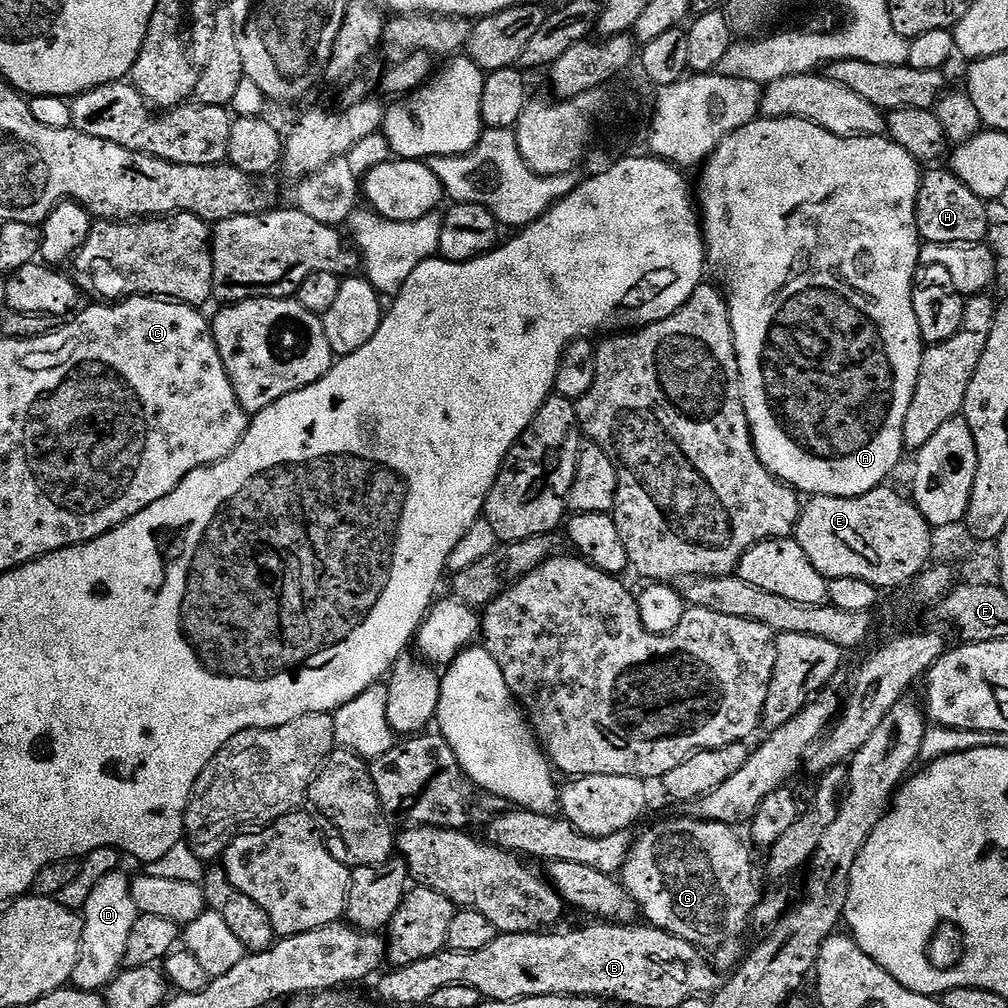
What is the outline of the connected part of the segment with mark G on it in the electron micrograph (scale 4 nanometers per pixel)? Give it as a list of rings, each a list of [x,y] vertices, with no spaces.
[[[681,815],[680,820],[664,820],[660,824],[661,832],[655,836],[654,833],[648,832],[644,837],[635,841],[632,853],[629,854],[628,860],[622,869],[622,883],[624,889],[628,891],[634,898],[637,909],[644,912],[643,919],[647,921],[653,928],[661,928],[670,934],[674,934],[678,938],[682,938],[686,942],[696,945],[701,950],[709,950],[708,948],[716,948],[719,944],[724,944],[727,940],[732,940],[735,936],[740,936],[748,928],[748,923],[753,923],[756,914],[756,905],[759,904],[762,895],[762,888],[756,885],[756,868],[752,865],[753,849],[739,836],[735,827],[726,824],[715,824],[714,822],[702,822],[701,820],[693,820],[692,817]]]

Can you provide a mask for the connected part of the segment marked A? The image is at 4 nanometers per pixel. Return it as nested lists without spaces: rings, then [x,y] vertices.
[[[757,118],[752,120],[742,130],[730,134],[725,140],[714,149],[711,156],[702,165],[704,173],[700,176],[700,192],[698,188],[698,208],[702,213],[702,231],[704,233],[704,247],[706,249],[706,264],[709,269],[716,271],[715,279],[719,287],[726,293],[728,309],[730,310],[730,322],[734,330],[734,346],[736,347],[736,357],[740,367],[740,385],[744,395],[744,405],[746,406],[746,418],[752,427],[752,441],[756,447],[758,458],[766,470],[783,484],[788,484],[801,494],[814,496],[841,496],[842,498],[854,498],[866,494],[870,490],[881,487],[884,480],[900,464],[900,455],[905,455],[906,449],[902,438],[902,422],[906,422],[906,410],[910,410],[910,402],[914,398],[914,386],[918,382],[918,370],[922,362],[922,354],[925,350],[925,343],[920,338],[918,330],[918,318],[914,318],[914,306],[912,305],[912,280],[916,276],[917,268],[921,267],[920,250],[922,241],[920,231],[916,225],[916,199],[920,189],[920,177],[922,175],[922,165],[902,146],[895,144],[887,135],[871,136],[870,138],[846,138],[838,134],[830,134],[822,126],[818,126],[809,120],[802,118]]]

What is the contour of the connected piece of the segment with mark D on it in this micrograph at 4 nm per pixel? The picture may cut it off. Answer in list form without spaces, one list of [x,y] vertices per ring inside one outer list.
[[[117,870],[106,874],[98,886],[94,886],[94,894],[86,898],[86,906],[82,909],[82,938],[80,939],[80,957],[72,971],[71,983],[87,992],[100,992],[108,987],[108,983],[121,971],[128,955],[130,930],[134,930],[134,922],[138,913],[132,897],[132,880]]]

